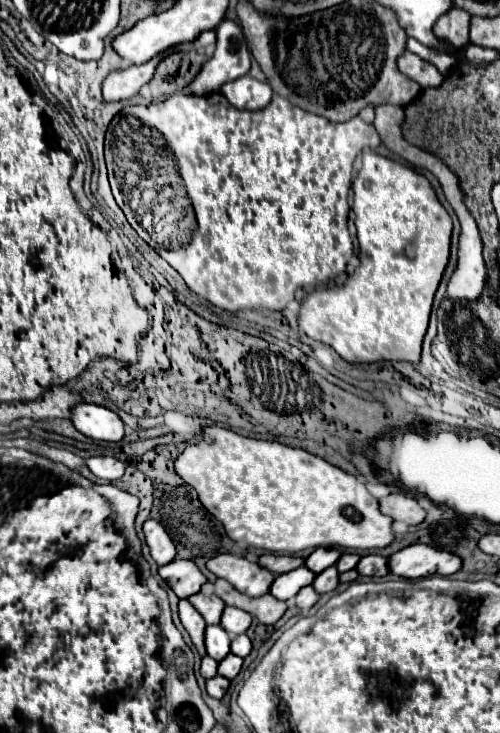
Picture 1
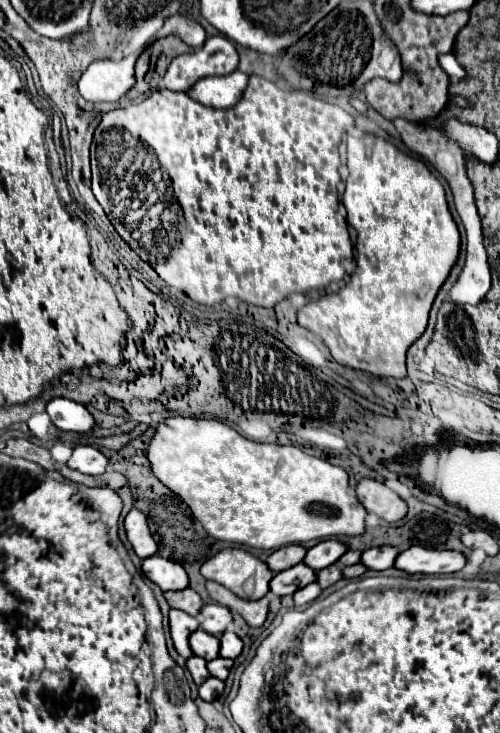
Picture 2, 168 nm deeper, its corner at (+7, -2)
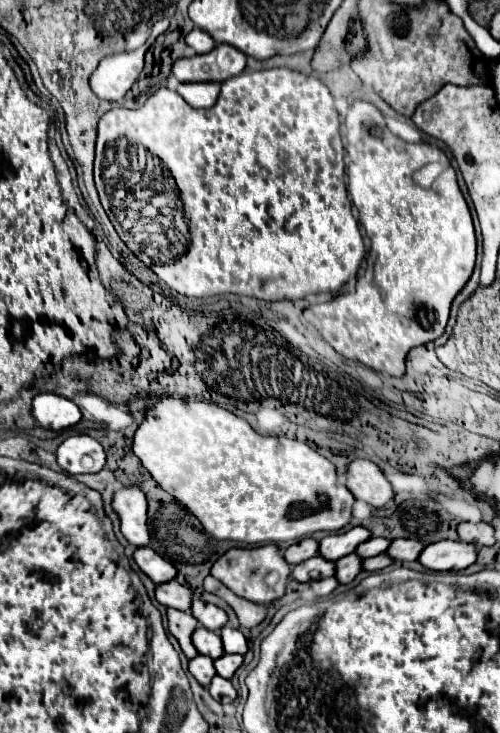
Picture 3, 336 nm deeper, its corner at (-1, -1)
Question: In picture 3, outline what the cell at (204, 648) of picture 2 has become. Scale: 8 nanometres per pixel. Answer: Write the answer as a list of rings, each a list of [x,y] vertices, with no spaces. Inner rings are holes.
[[[199,626],[195,632],[193,632],[193,644],[195,648],[199,650],[199,654],[205,654],[213,660],[221,658],[225,654],[223,650],[223,642],[221,642],[221,636],[217,632],[211,632],[211,630],[205,630],[203,626]]]

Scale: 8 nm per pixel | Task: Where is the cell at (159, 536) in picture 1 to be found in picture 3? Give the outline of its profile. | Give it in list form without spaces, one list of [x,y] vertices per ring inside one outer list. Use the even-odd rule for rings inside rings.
[[[119,488],[113,498],[113,508],[121,518],[123,536],[137,548],[149,546],[145,494],[139,488]]]

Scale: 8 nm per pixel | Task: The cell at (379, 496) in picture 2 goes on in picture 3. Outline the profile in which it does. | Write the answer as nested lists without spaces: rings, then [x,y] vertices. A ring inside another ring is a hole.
[[[353,460],[347,472],[347,488],[357,500],[371,504],[377,510],[393,506],[393,486],[381,472],[381,468],[369,460]]]

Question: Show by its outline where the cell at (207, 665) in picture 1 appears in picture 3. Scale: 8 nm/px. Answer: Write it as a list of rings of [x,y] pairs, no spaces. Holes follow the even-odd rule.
[[[195,656],[193,660],[189,660],[189,672],[195,676],[195,680],[201,684],[201,686],[209,686],[211,678],[217,674],[215,672],[215,666],[213,666],[213,660],[209,656]]]

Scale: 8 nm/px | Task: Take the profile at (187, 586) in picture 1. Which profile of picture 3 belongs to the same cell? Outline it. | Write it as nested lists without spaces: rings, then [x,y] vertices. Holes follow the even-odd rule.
[[[137,548],[135,550],[135,562],[137,566],[155,582],[155,584],[161,584],[161,582],[171,582],[177,578],[177,568],[167,562],[165,558],[161,558],[155,550],[151,548]]]

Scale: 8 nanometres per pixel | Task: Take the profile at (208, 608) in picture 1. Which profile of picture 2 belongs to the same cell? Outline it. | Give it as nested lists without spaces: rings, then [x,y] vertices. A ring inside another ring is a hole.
[[[185,587],[181,591],[167,591],[167,593],[163,593],[163,597],[167,599],[169,607],[181,609],[189,615],[197,615],[197,611],[201,609],[201,597],[189,587]]]

